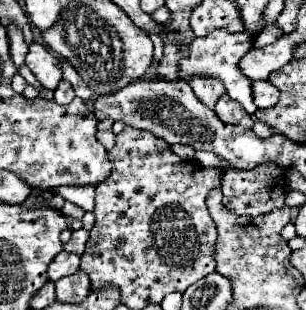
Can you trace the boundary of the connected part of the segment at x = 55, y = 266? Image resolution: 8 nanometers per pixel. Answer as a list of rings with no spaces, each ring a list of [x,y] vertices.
[[[61,251],[51,263],[49,263],[49,279],[57,281],[61,277],[73,275],[79,269],[79,255]]]

